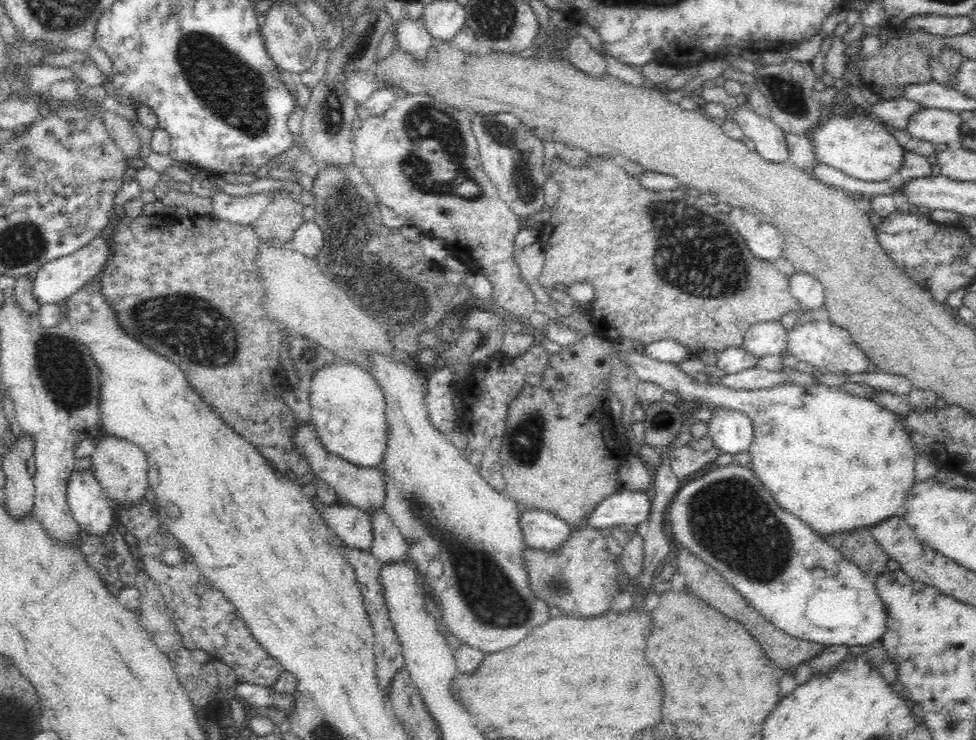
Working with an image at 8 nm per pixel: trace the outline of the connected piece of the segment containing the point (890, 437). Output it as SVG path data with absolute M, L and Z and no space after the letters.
M614 352L614 357L634 370L638 381L655 383L667 392L678 392L682 401L698 401L711 408L736 410L752 421L749 467L774 500L794 516L802 518L821 537L826 534L850 532L852 528L872 527L900 514L915 478L915 450L909 432L898 414L886 410L869 398L844 392L841 386L815 383L787 383L758 390L734 390L721 384L699 384L685 376L674 364L659 362L638 352Z

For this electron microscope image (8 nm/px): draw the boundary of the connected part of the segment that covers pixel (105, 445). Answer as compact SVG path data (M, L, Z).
M104 436L95 444L89 467L114 506L120 509L131 507L144 498L150 498L146 453L136 444L114 436Z

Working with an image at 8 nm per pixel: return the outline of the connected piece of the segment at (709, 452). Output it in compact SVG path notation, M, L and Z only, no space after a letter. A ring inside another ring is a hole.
M708 435L698 440L693 438L688 444L680 444L678 448L669 452L672 473L682 480L700 468L704 468L705 464L715 460L720 453L720 449L714 446Z

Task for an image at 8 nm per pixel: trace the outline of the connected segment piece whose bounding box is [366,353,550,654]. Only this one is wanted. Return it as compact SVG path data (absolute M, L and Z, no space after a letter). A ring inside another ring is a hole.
M369 353L369 366L366 368L368 372L375 378L376 385L378 385L384 394L385 402L387 405L386 412L386 432L387 432L387 449L385 457L383 458L384 469L384 502L382 502L383 511L390 517L390 521L394 523L394 526L398 528L406 543L408 543L408 560L414 564L418 570L418 574L422 578L424 586L428 589L431 596L437 596L442 603L442 620L441 626L449 632L450 638L456 643L464 643L468 646L480 649L485 654L490 652L498 652L502 648L508 648L508 646L514 646L518 644L522 638L526 638L526 635L544 624L550 616L548 616L548 605L544 601L538 599L534 593L530 592L528 587L528 571L524 567L524 559L522 559L522 552L524 548L527 548L527 544L524 543L524 537L522 537L522 529L518 525L519 510L517 502L514 499L508 497L505 493L497 491L494 487L491 487L486 483L482 476L474 469L474 466L470 464L470 461L465 457L463 450L458 449L451 442L450 437L442 434L430 420L430 413L426 407L425 396L426 390L424 389L423 379L420 376L420 370L418 366L414 368L414 362L411 359L396 357L394 359L389 358L378 353Z

